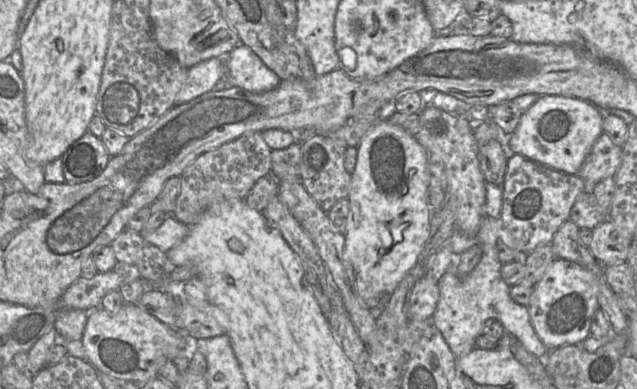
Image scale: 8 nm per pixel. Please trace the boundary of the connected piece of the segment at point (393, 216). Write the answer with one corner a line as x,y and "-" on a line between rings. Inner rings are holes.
386,119
376,122
371,129
364,135
357,148
356,165
351,173
351,181
347,200
349,202
349,214
344,232
345,247
344,258
352,265
356,276
364,282
370,282
371,286
381,293
392,293
399,283
409,274
410,270
417,263
423,246
430,235
430,224
432,216
428,208
428,186
430,175
427,167
429,155
424,147
422,147
413,135
407,133
403,128
389,123

